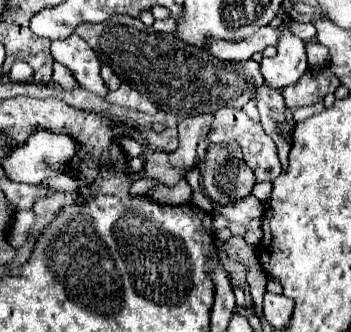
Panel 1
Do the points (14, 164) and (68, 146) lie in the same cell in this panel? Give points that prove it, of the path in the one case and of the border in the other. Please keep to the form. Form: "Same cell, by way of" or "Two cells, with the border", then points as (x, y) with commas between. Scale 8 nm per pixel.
Same cell, by way of (40, 150)

